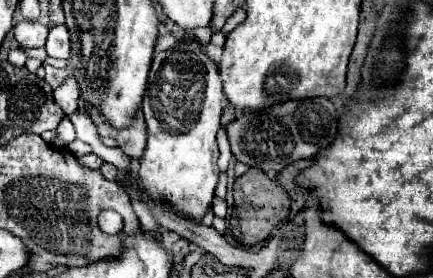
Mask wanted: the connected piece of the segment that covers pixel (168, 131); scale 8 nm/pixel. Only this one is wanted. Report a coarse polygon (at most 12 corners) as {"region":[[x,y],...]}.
{"region":[[194,40],[152,60],[138,180],[200,222],[226,96]]}

